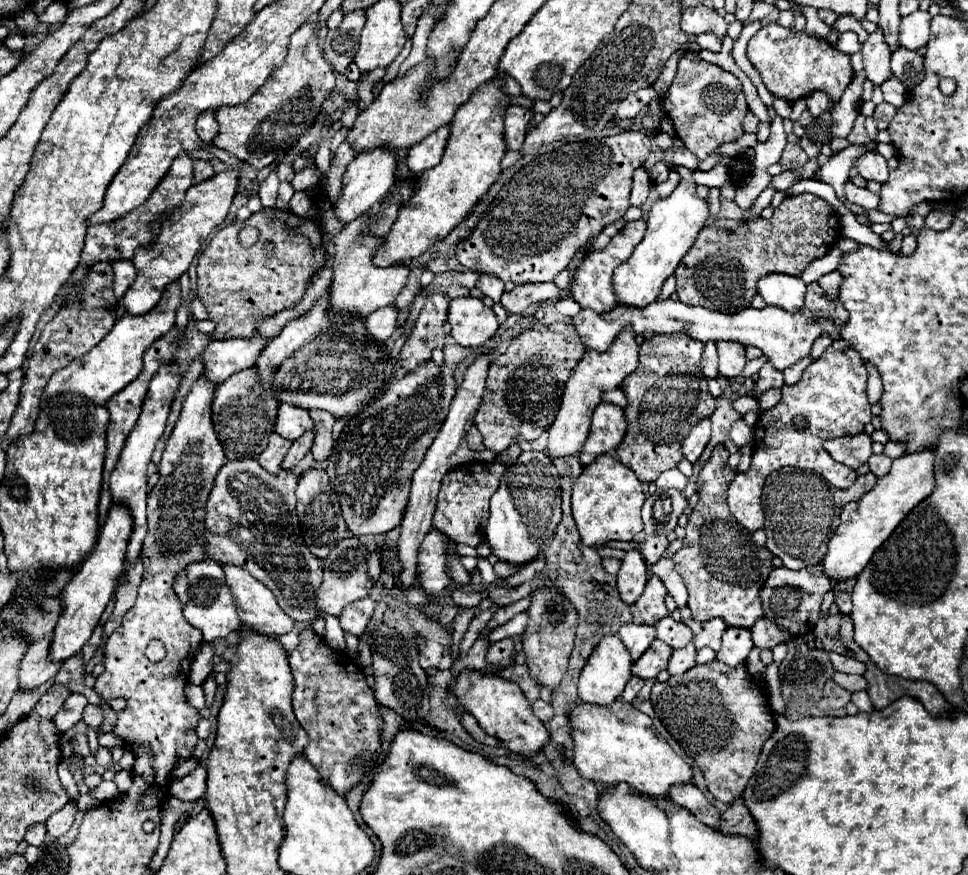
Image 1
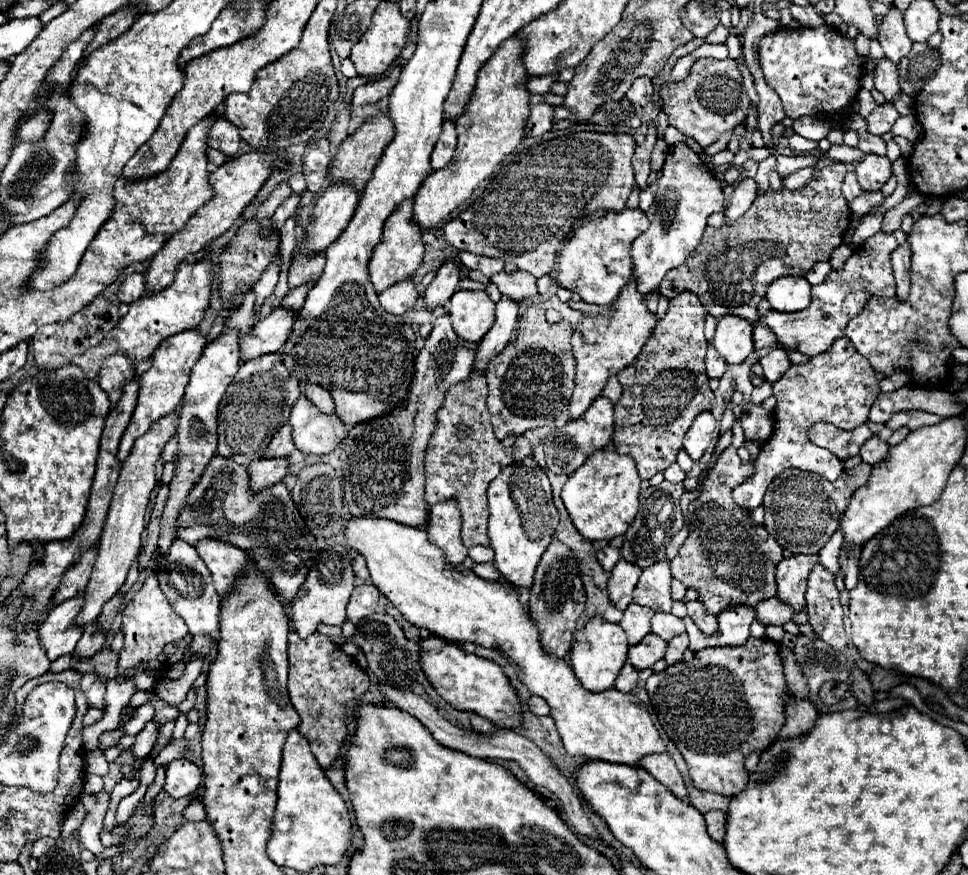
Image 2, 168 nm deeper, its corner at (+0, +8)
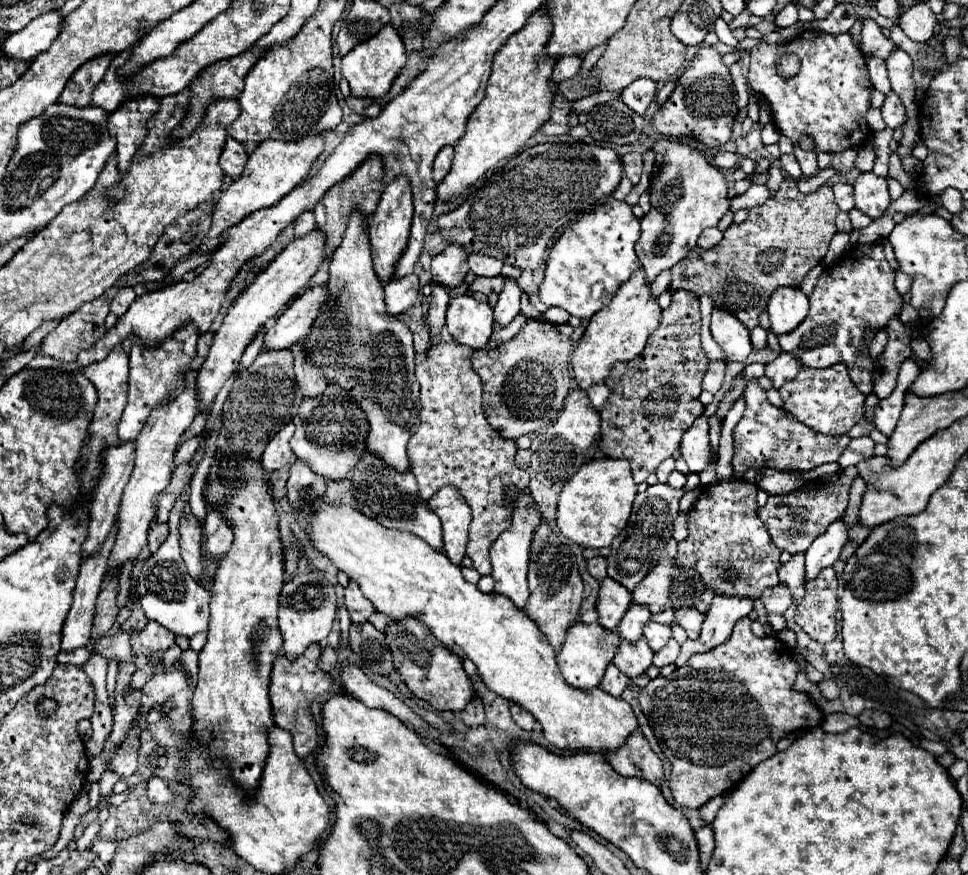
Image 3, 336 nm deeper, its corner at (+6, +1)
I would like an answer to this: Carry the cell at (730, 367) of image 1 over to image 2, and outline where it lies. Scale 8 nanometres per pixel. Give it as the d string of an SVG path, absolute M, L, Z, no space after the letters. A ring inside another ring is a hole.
M722 316L712 344L728 364L740 364L754 352L752 324L740 316Z

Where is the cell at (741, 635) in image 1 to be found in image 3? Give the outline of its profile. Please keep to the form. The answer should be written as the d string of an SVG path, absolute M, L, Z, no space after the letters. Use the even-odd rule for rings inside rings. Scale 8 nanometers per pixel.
M728 595L715 596L705 613L706 618L700 637L696 641L686 641L682 645L680 655L674 661L676 667L682 667L696 653L706 653L716 645L724 643L732 635L736 621L752 611L752 599L728 597Z

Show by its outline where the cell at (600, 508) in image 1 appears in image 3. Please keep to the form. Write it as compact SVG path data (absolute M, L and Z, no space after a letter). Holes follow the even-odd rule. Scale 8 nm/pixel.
M592 459L584 463L578 473L562 487L558 499L558 529L570 541L582 547L602 549L612 543L614 537L626 527L632 501L636 497L636 483L630 473L630 463L626 459Z

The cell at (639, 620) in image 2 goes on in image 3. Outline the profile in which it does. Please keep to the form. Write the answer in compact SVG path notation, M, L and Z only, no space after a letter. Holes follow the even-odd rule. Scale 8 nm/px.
M632 603L628 607L628 611L624 613L620 625L618 625L618 633L622 639L626 641L636 641L638 637L642 637L642 629L650 619L650 611L646 605L636 605Z

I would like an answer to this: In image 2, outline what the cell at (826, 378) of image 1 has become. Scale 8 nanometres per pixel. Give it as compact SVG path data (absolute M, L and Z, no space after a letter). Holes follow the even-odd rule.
M848 338L834 340L832 348L810 358L806 364L790 366L790 370L772 384L776 408L774 408L774 430L772 436L760 446L760 454L754 460L754 474L732 490L734 502L746 512L756 510L762 504L764 492L772 478L786 468L802 468L824 476L826 480L836 480L846 468L844 462L832 452L816 446L808 438L808 428L820 420L830 422L842 430L852 430L866 424L870 408L880 394L878 378L874 368L856 352Z

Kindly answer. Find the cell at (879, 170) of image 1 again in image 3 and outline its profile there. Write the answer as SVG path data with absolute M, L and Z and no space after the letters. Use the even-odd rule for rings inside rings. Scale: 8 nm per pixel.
M860 173L854 181L854 191L856 209L872 219L882 217L892 203L886 181L878 179L874 173Z

